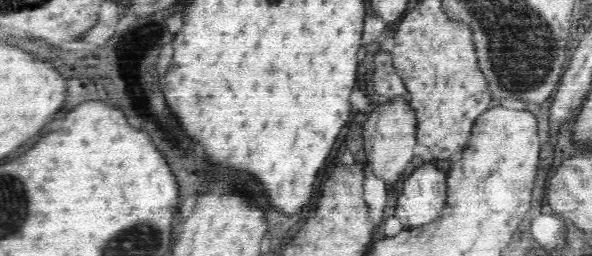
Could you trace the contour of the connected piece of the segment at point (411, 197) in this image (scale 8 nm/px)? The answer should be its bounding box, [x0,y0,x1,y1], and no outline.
[395,164,446,228]

